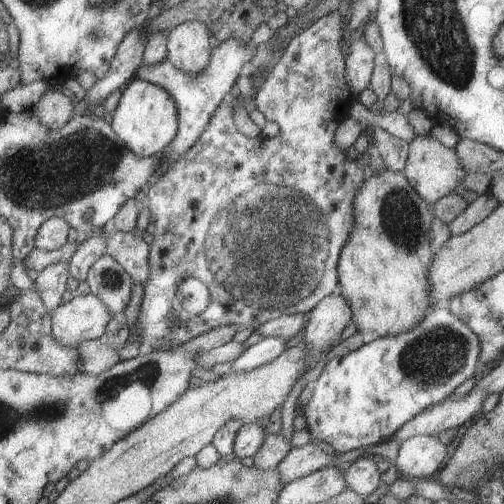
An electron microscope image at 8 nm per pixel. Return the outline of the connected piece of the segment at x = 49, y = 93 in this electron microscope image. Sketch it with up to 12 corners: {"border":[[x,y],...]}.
{"border":[[49,87],[33,106],[45,128],[57,130],[73,115],[69,93]]}

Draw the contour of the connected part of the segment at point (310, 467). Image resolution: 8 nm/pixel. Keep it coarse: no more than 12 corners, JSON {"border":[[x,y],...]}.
{"border":[[311,439],[291,447],[276,468],[284,485],[329,464]]}

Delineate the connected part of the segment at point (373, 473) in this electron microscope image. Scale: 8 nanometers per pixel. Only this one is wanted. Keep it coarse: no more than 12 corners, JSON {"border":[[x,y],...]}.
{"border":[[357,457],[345,470],[346,487],[362,497],[379,486],[374,457]]}

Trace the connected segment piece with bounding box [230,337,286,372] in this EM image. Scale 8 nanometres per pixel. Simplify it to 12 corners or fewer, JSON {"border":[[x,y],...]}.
{"border":[[265,337],[230,362],[233,372],[249,372],[273,362],[286,340]]}

